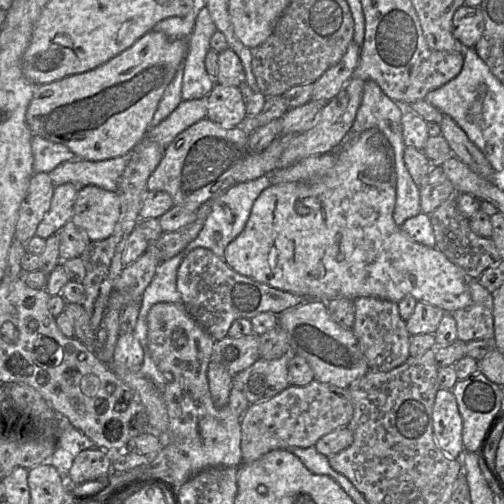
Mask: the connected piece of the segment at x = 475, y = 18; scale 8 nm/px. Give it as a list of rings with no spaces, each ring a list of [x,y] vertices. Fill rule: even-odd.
[[[480,6],[459,7],[452,18],[452,34],[466,48],[474,48],[484,31]]]

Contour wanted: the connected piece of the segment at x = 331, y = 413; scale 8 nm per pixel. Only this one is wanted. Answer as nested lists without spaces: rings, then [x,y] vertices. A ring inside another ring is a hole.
[[[312,381],[298,387],[289,386],[275,397],[250,404],[241,418],[242,463],[250,463],[273,450],[315,447],[317,441],[330,432],[348,426],[353,416],[353,404],[349,388],[339,388],[327,383]]]

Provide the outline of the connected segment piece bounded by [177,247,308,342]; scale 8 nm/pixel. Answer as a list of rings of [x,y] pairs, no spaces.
[[[201,247],[192,250],[181,262],[177,271],[177,290],[187,313],[216,342],[228,337],[232,323],[239,318],[252,319],[263,312],[278,315],[308,300],[240,275],[211,250]]]

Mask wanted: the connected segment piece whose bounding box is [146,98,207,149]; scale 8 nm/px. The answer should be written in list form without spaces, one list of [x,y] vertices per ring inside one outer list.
[[[207,98],[182,100],[166,119],[148,130],[146,139],[157,142],[166,149],[179,133],[204,119],[206,115]]]

